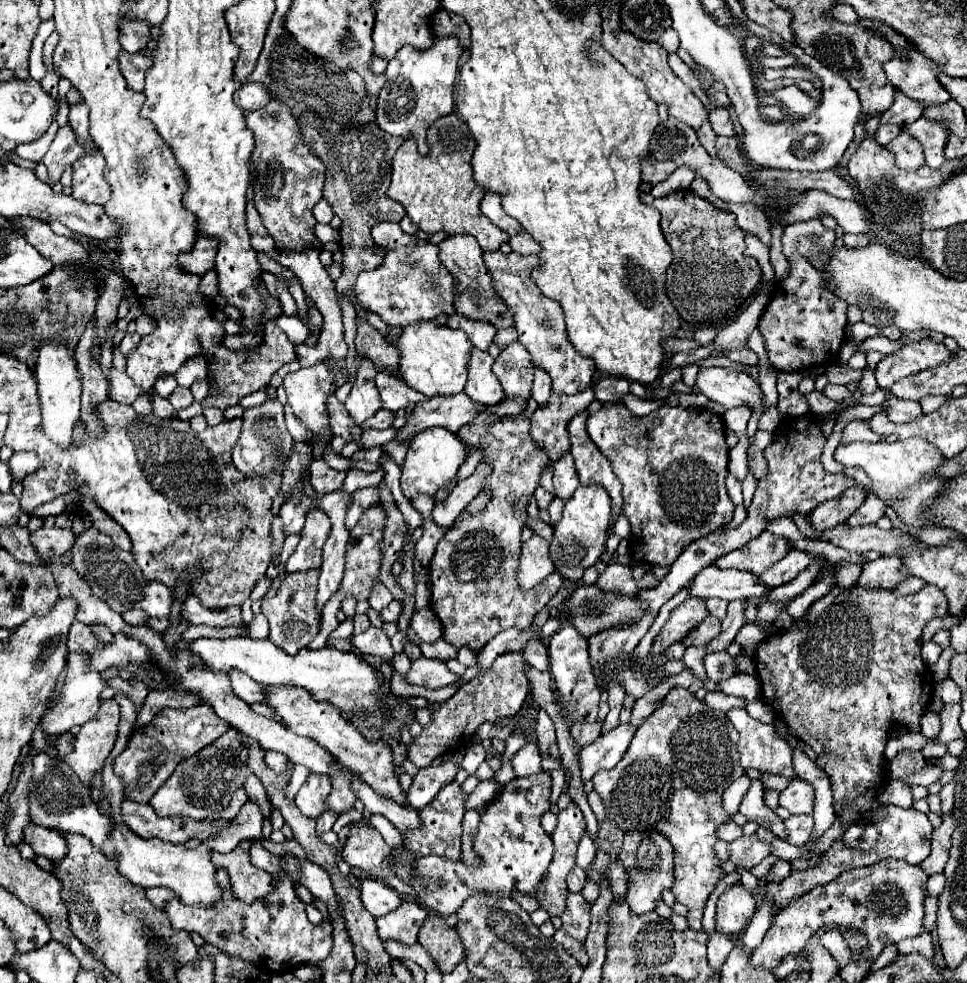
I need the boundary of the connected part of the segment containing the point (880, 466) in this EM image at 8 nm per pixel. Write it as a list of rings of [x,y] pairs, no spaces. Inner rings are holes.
[[[908,438],[908,440],[896,440],[896,442],[886,442],[886,440],[852,442],[846,446],[838,446],[838,450],[834,452],[834,458],[844,466],[864,468],[872,480],[872,490],[882,500],[886,500],[888,506],[896,510],[898,518],[906,526],[912,526],[916,530],[922,530],[928,524],[924,518],[928,514],[926,502],[938,500],[938,496],[942,496],[948,484],[948,478],[940,478],[934,474],[940,468],[940,462],[944,462],[944,456],[938,452],[938,448],[934,448],[922,438]],[[926,474],[930,474],[930,480],[926,480]]]

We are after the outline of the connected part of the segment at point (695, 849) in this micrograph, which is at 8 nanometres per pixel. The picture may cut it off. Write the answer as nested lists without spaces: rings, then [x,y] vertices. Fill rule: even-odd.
[[[672,688],[672,690],[668,692],[668,696],[664,698],[662,708],[656,710],[650,718],[646,718],[644,724],[638,728],[636,736],[634,736],[632,742],[630,742],[630,748],[628,748],[626,756],[616,764],[616,768],[606,770],[606,772],[598,772],[598,774],[594,776],[594,790],[596,790],[596,792],[602,796],[602,800],[604,800],[604,808],[606,808],[608,820],[612,820],[614,824],[622,826],[624,832],[632,832],[632,830],[654,830],[654,832],[662,832],[662,836],[666,836],[666,838],[670,840],[670,844],[674,846],[674,874],[676,874],[676,882],[674,882],[672,892],[674,892],[674,896],[676,896],[676,900],[678,900],[680,904],[684,904],[684,906],[690,908],[688,924],[690,924],[690,928],[696,930],[696,932],[702,930],[702,910],[704,910],[706,898],[710,896],[710,892],[714,892],[716,884],[724,878],[722,860],[720,860],[720,858],[716,856],[716,852],[714,852],[714,844],[718,842],[718,832],[716,832],[718,826],[730,822],[732,816],[722,808],[722,794],[724,794],[724,790],[726,790],[734,780],[738,780],[738,778],[744,776],[744,774],[746,774],[746,772],[742,770],[740,760],[738,760],[738,730],[730,724],[730,720],[726,718],[726,714],[708,708],[708,706],[704,704],[704,700],[698,700],[698,698],[696,698],[692,692],[688,692],[686,688]]]

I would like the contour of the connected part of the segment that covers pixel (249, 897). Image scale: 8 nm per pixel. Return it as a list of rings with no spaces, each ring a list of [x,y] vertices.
[[[238,844],[230,854],[212,852],[214,864],[224,866],[230,872],[234,896],[246,904],[254,902],[260,896],[266,896],[274,888],[272,878],[264,870],[254,868],[254,864],[250,862],[248,848],[250,844]]]

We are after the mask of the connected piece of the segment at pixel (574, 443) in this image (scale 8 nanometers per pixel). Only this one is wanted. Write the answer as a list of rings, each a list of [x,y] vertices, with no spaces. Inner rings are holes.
[[[580,412],[568,424],[570,454],[574,456],[576,470],[578,470],[582,484],[596,482],[608,490],[608,494],[612,498],[610,522],[614,522],[618,518],[618,514],[622,512],[622,484],[618,482],[616,474],[612,472],[612,466],[606,460],[606,456],[590,440],[590,436],[586,432],[586,420],[588,420],[588,412]]]

